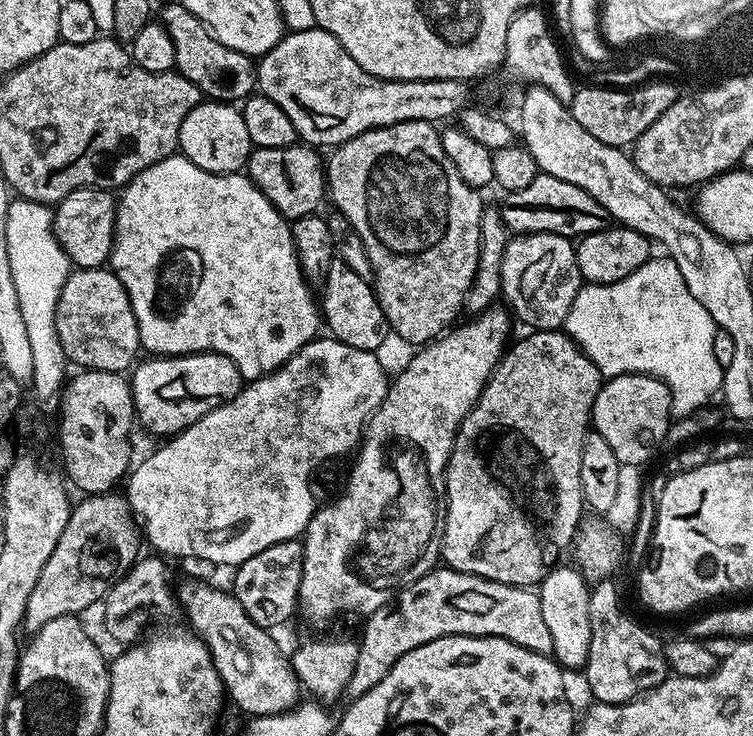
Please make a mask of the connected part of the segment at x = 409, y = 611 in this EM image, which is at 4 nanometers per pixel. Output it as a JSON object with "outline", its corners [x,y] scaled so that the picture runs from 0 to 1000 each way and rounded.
{"outline":[[[580,769],[560,785],[548,788],[546,793],[533,799],[519,819],[509,821],[506,826],[497,829],[497,834],[487,838],[482,848],[483,860],[475,864],[475,899],[470,899],[470,916],[465,916],[465,927],[459,936],[461,944],[467,948],[486,943],[486,938],[502,932],[502,927],[513,921],[523,899],[544,889],[544,883],[555,883],[555,878],[566,878],[566,872],[576,872],[594,864],[660,864],[672,867],[699,883],[733,891],[730,856],[720,841],[720,818],[705,798],[689,799],[685,793],[656,791],[594,769]]]}

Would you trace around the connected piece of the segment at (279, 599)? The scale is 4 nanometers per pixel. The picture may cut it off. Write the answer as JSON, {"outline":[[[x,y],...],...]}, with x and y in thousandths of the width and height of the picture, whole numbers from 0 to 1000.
{"outline":[[[397,732],[369,736],[364,742],[353,742],[348,753],[337,753],[337,758],[327,758],[312,773],[313,784],[305,795],[307,803],[321,818],[321,829],[343,845],[343,851],[367,856],[396,832],[398,814],[398,792],[401,791],[401,758],[404,742]]]}

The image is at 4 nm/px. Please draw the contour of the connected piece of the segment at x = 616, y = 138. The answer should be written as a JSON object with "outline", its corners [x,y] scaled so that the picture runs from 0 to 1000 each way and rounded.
{"outline":[[[855,111],[833,122],[814,117],[766,118],[757,137],[758,155],[768,171],[789,182],[794,193],[805,193],[817,201],[843,197],[846,188],[900,133],[895,115],[866,113],[871,111]]]}

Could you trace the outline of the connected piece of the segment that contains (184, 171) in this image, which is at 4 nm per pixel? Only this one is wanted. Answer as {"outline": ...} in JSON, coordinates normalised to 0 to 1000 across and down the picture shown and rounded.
{"outline":[[[243,209],[222,212],[219,217],[210,219],[205,226],[179,235],[175,246],[165,251],[158,262],[154,272],[154,318],[149,325],[146,368],[154,374],[157,383],[162,383],[173,405],[173,416],[183,438],[186,470],[193,480],[210,485],[248,484],[251,478],[288,478],[305,486],[305,492],[316,497],[320,512],[329,519],[353,511],[378,495],[386,484],[397,478],[402,467],[408,467],[421,455],[420,444],[426,444],[428,440],[421,409],[420,413],[414,409],[416,393],[405,379],[393,349],[384,300],[372,292],[372,287],[351,268],[348,258],[343,258],[343,253],[335,250],[328,238],[303,234],[299,239],[291,239],[258,226],[258,220],[252,220]]]}

